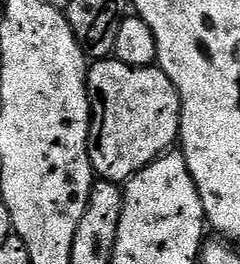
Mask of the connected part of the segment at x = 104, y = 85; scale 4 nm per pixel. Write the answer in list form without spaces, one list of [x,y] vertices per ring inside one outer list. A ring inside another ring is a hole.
[[[114,57],[93,62],[88,68],[88,100],[92,106],[88,156],[93,172],[103,182],[123,185],[146,169],[146,165],[177,146],[180,137],[180,94],[159,66],[131,67]]]

